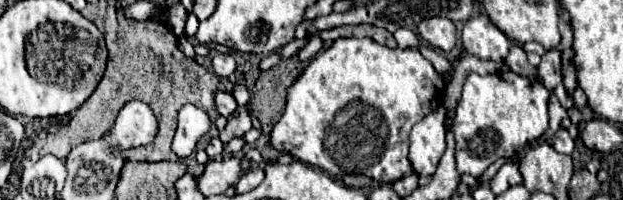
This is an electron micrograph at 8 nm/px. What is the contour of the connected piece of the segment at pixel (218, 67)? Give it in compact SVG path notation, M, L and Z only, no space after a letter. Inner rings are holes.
M218 54L212 58L212 68L220 78L230 78L236 72L236 62L230 54Z

